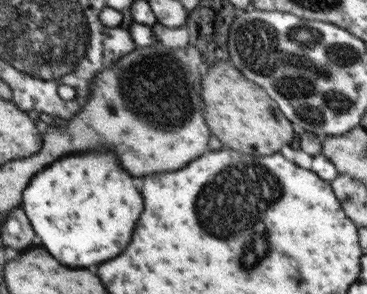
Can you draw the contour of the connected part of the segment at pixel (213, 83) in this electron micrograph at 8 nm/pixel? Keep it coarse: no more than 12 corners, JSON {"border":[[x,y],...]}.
{"border":[[225,61],[203,77],[225,145],[273,155],[295,139],[277,102]]}

